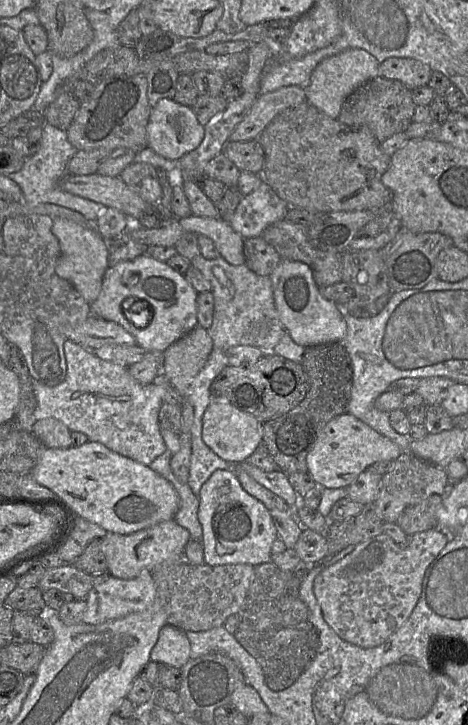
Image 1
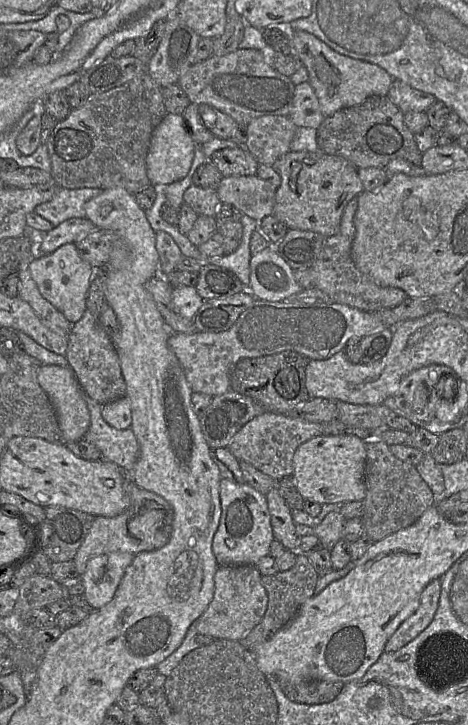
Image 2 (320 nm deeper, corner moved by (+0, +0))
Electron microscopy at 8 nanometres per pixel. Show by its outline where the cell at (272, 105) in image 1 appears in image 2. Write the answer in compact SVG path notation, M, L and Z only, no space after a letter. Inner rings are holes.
M308 82L295 86L293 106L288 117L297 127L315 129L325 119L314 89Z

